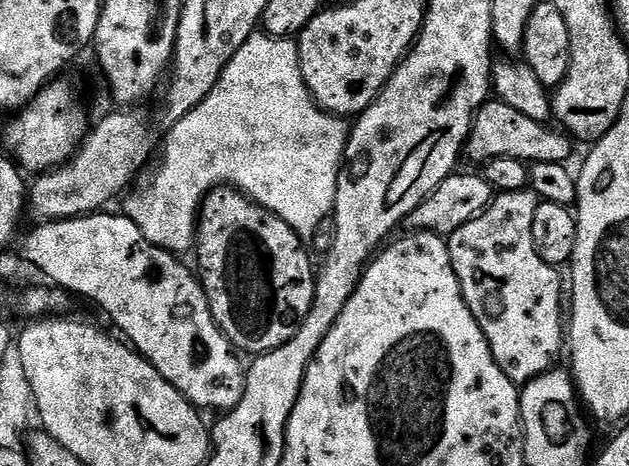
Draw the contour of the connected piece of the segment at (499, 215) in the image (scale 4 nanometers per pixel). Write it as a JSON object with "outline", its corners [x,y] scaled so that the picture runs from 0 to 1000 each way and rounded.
{"outline":[[[831,406],[828,410],[800,410],[787,416],[785,427],[776,440],[776,448],[769,448],[769,457],[763,457],[763,466],[744,474],[744,483],[731,483],[731,491],[725,491],[725,500],[719,500],[712,506],[719,577],[731,603],[731,620],[734,622],[738,646],[763,697],[763,706],[769,715],[769,723],[782,749],[782,766],[789,775],[789,783],[795,783],[795,792],[801,792],[804,807],[808,807],[816,822],[825,826],[843,822],[852,809],[859,809],[866,796],[876,794],[876,790],[886,781],[881,777],[886,775],[887,760],[890,760],[892,753],[895,760],[897,753],[897,642],[893,650],[893,599],[887,592],[892,588],[889,575],[871,569],[859,552],[859,543],[852,543],[852,526],[846,517],[846,466],[852,466],[852,448],[855,446],[857,433],[855,421],[841,406]]]}

